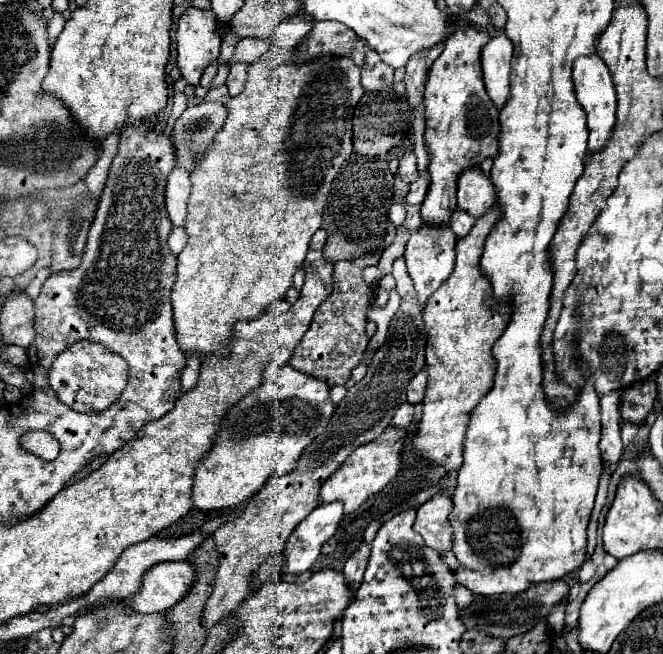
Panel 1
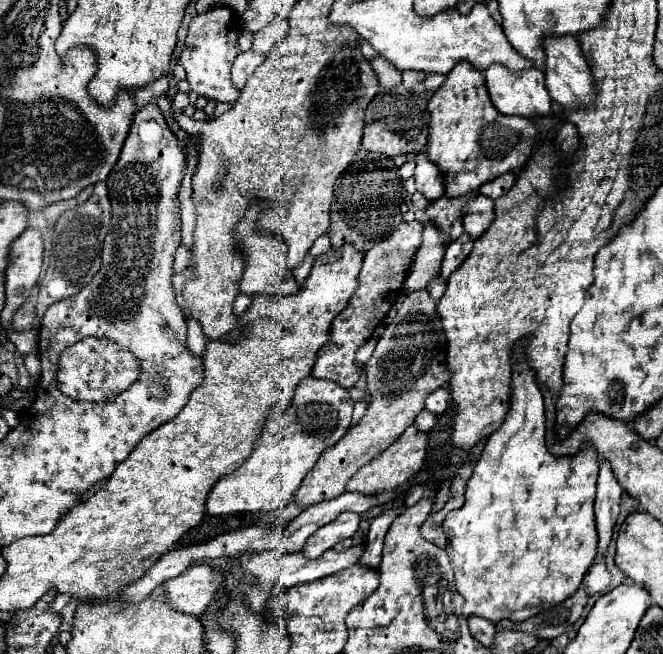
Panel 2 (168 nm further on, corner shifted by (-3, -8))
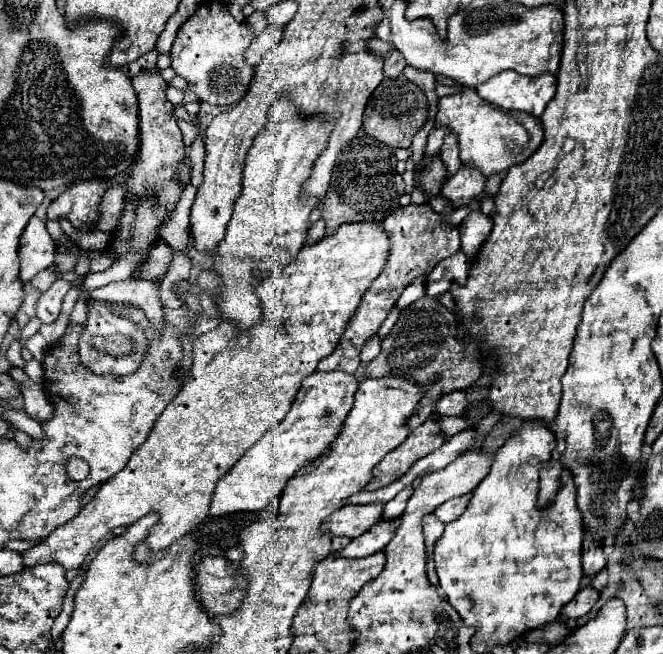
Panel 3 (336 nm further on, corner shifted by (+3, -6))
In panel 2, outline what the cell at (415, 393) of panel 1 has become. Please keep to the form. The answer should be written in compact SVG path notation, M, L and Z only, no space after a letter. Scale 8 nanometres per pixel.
M439 388L431 392L431 396L427 396L427 402L425 402L425 410L433 414L443 414L449 406L451 406L451 394L447 388Z

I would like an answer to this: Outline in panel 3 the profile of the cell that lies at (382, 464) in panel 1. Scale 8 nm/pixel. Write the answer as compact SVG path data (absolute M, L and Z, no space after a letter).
M433 418L425 420L419 428L415 428L405 438L405 442L401 446L397 446L393 452L389 452L389 456L385 456L381 460L381 464L377 464L377 468L373 468L373 480L365 486L365 490L377 490L377 488L383 488L383 486L395 482L419 458L437 450L443 442L445 442L445 438L443 438L439 424Z

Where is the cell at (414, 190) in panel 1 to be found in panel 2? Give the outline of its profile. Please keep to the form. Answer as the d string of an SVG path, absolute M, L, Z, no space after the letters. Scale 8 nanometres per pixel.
M421 152L417 156L417 168L415 168L415 182L417 182L417 190L427 196L427 200L437 200L445 194L445 178L439 170L439 166L431 164L431 160L427 158L427 152Z

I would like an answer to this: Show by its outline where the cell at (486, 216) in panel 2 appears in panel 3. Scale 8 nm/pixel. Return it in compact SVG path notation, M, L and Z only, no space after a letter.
M479 208L477 210L471 210L469 216L459 224L461 248L465 250L469 262L475 258L477 250L481 248L481 244L489 236L491 228L493 228L493 220L487 214L483 214Z

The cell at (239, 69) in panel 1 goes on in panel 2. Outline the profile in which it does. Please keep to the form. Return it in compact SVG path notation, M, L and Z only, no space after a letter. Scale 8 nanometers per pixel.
M253 50L241 52L241 54L235 58L235 62L233 62L233 84L235 84L237 88L241 88L241 86L247 82L247 78L257 70L257 66L259 66L263 60L265 60L265 56L263 56L263 54L257 54L257 52L253 52Z

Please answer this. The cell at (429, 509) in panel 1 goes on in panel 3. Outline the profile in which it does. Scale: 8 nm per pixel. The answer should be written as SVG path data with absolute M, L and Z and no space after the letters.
M467 494L467 496L459 496L459 498L453 498L453 500L445 502L445 504L441 504L433 514L435 514L441 522L451 522L451 520L459 518L459 514L463 512L463 506L467 508L469 498L471 498L471 494Z

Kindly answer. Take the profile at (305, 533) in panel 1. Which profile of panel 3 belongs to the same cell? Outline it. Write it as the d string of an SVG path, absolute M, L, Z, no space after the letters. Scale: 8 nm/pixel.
M369 504L369 506L341 506L337 512L321 524L321 532L329 532L331 536L347 536L357 538L367 528L371 528L375 522L379 522L383 514L381 504Z

